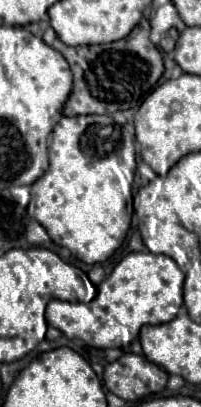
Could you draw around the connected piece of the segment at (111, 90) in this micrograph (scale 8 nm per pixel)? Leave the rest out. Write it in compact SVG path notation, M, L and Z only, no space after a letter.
M143 18L127 38L99 44L99 46L65 46L59 38L53 48L59 50L73 72L73 92L65 104L65 116L79 114L113 114L117 110L129 110L139 106L145 96L155 88L163 74L163 58L157 46L149 40L149 22Z

